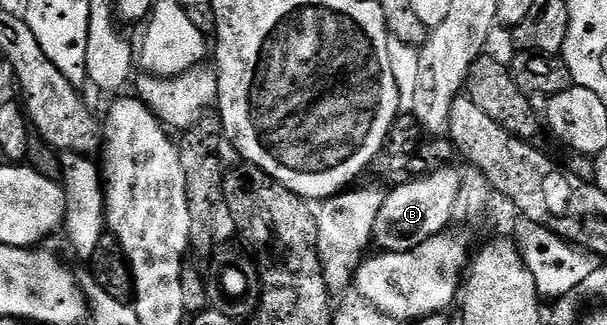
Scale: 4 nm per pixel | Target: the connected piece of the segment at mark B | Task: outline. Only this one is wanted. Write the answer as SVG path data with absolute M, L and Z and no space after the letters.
M449 165L423 177L415 177L385 194L378 219L374 221L374 243L381 252L409 251L430 237L447 232L453 222L454 203L458 199L461 172Z

